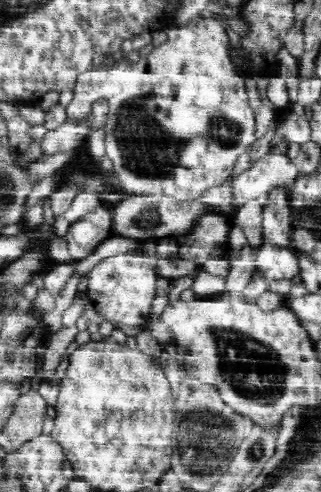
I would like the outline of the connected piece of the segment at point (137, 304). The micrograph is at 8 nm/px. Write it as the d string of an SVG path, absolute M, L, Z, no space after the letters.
M140 253L111 255L101 259L88 273L86 296L96 311L107 320L130 325L144 324L151 317L150 309L152 309L156 279L159 277L178 279L193 269L193 262L180 258L169 261L154 259Z

